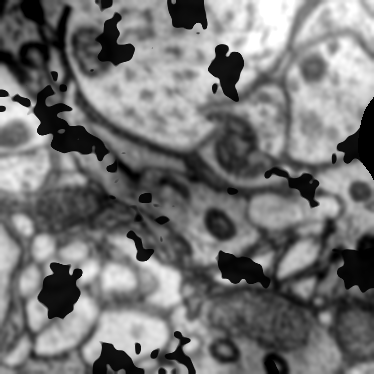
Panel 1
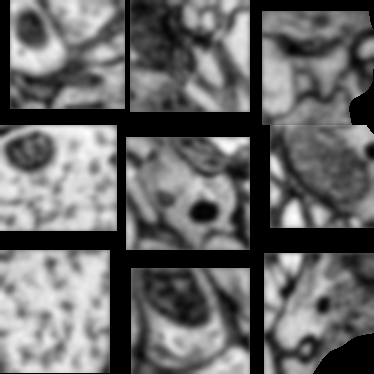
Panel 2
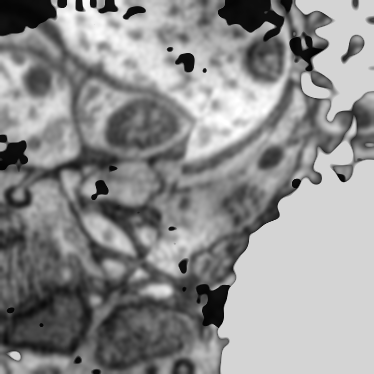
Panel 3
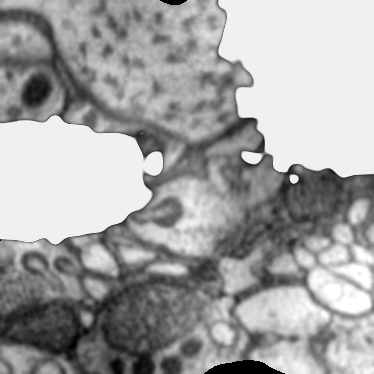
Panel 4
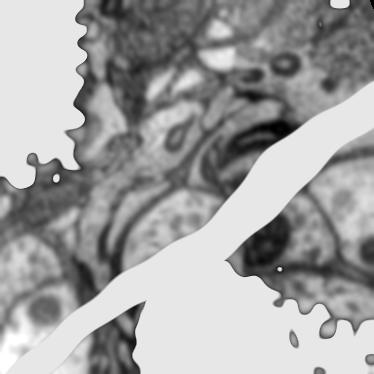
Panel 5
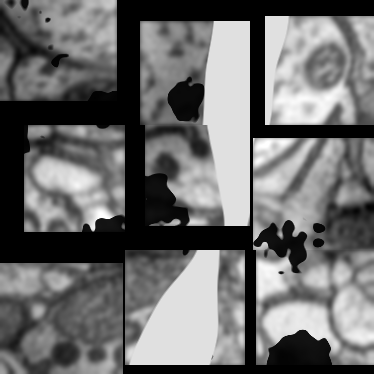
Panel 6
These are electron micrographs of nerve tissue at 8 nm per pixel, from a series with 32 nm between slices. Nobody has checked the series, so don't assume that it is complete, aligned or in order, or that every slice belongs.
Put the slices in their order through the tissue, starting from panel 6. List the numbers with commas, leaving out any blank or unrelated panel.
6, 4, 5, 1, 2, 3

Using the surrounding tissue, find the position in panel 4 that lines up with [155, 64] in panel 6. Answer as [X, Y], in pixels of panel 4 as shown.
[156, 71]

